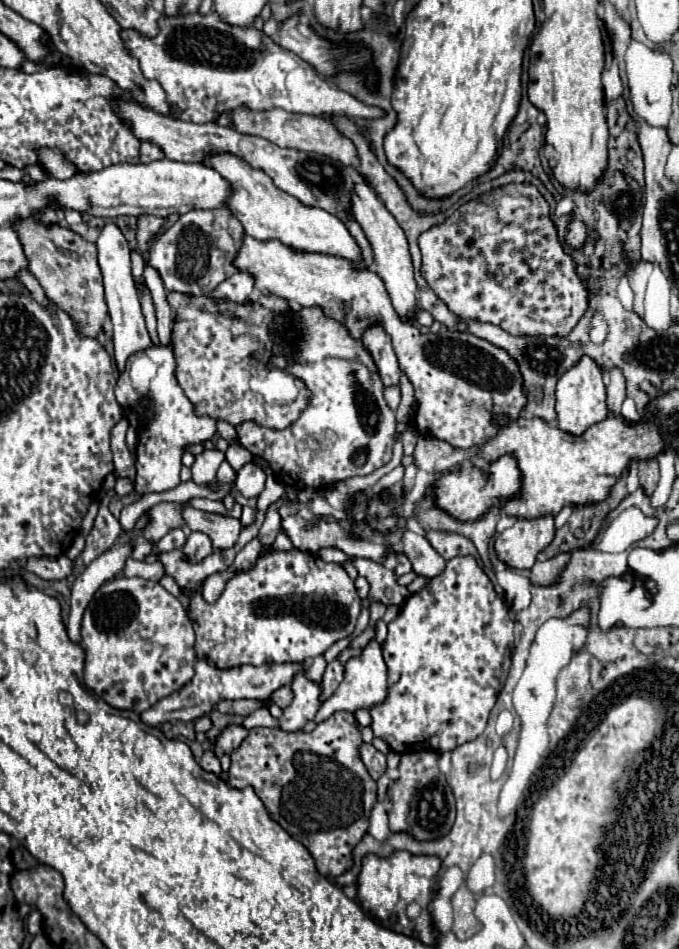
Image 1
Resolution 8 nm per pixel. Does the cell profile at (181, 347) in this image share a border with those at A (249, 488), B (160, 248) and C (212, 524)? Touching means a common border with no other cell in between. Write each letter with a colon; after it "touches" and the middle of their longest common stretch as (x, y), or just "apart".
A: apart
B: touches (187, 293)
C: apart

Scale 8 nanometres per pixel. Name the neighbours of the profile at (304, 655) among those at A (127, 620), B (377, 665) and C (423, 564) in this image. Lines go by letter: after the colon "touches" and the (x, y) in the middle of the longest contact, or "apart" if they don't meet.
A: touches (194, 633)
B: apart
C: apart

